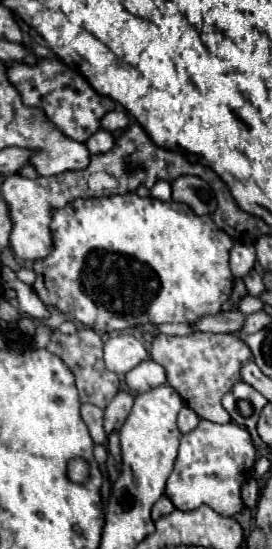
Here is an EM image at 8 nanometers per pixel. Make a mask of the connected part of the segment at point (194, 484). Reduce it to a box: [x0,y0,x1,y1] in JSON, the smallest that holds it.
[152,420,256,520]

